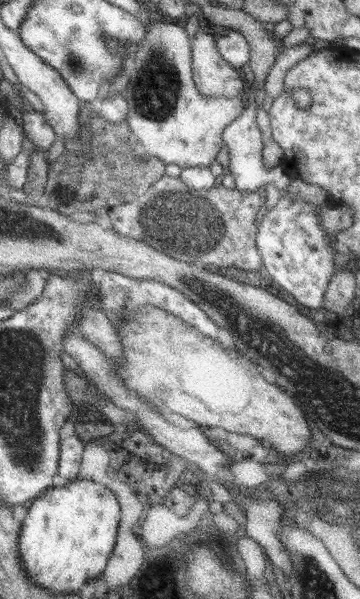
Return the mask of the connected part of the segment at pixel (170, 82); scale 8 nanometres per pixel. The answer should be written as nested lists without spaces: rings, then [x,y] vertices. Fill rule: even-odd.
[[[151,19],[142,43],[131,52],[134,72],[128,77],[125,101],[129,106],[124,122],[138,142],[137,151],[143,158],[154,158],[164,165],[174,164],[180,169],[209,167],[225,146],[221,134],[245,107],[244,97],[228,99],[224,97],[202,97],[194,85],[191,65],[191,42],[184,28],[175,21]]]

